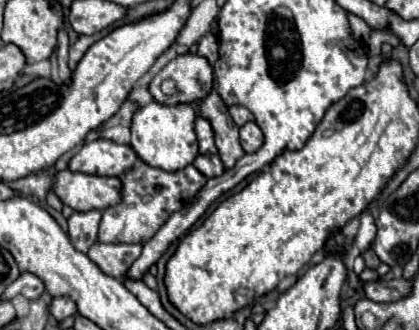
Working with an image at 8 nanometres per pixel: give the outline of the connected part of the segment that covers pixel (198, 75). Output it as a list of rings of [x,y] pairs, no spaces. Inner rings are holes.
[[[178,55],[172,59],[148,85],[152,97],[158,103],[176,105],[176,103],[194,103],[204,99],[214,89],[214,69],[210,61],[202,55]],[[164,79],[170,79],[176,83],[174,95],[164,95],[160,85]]]

